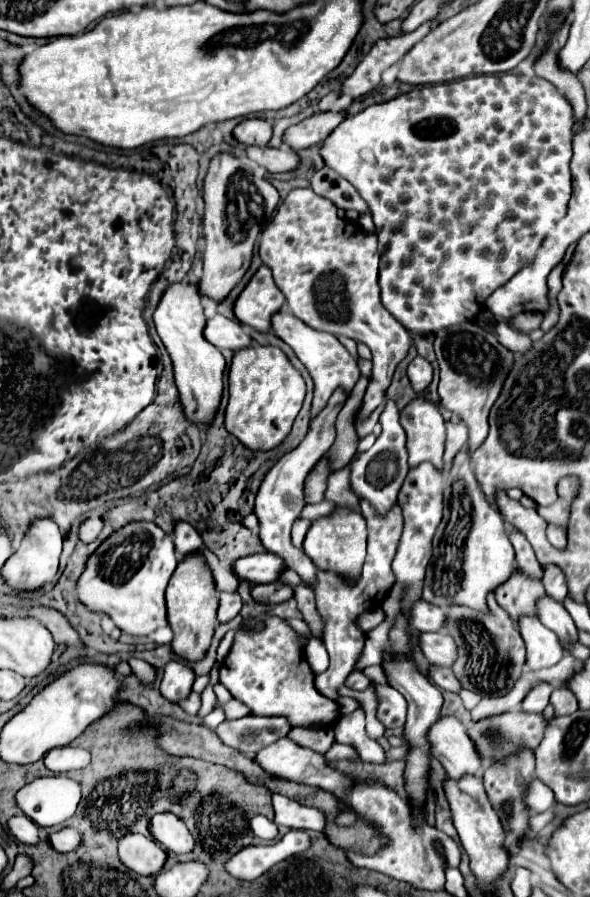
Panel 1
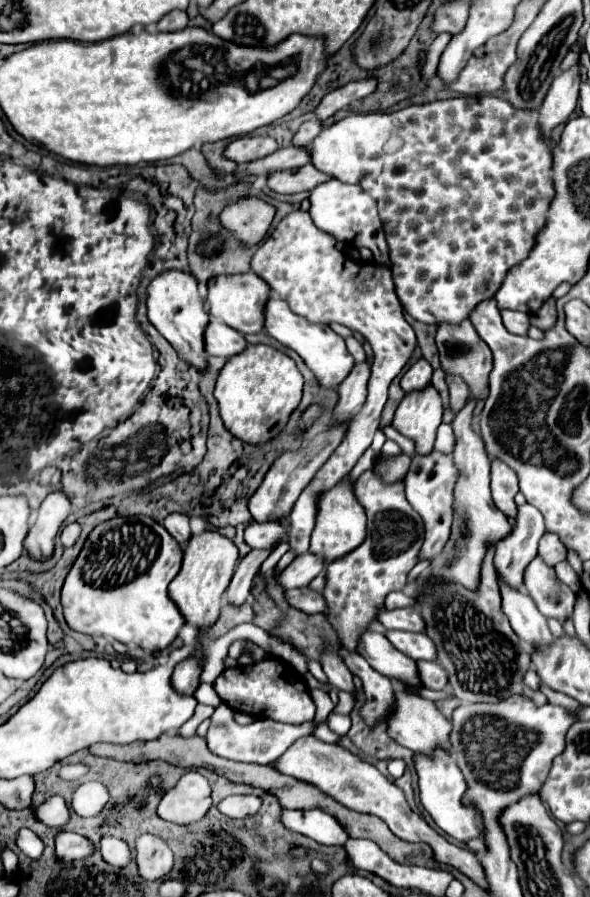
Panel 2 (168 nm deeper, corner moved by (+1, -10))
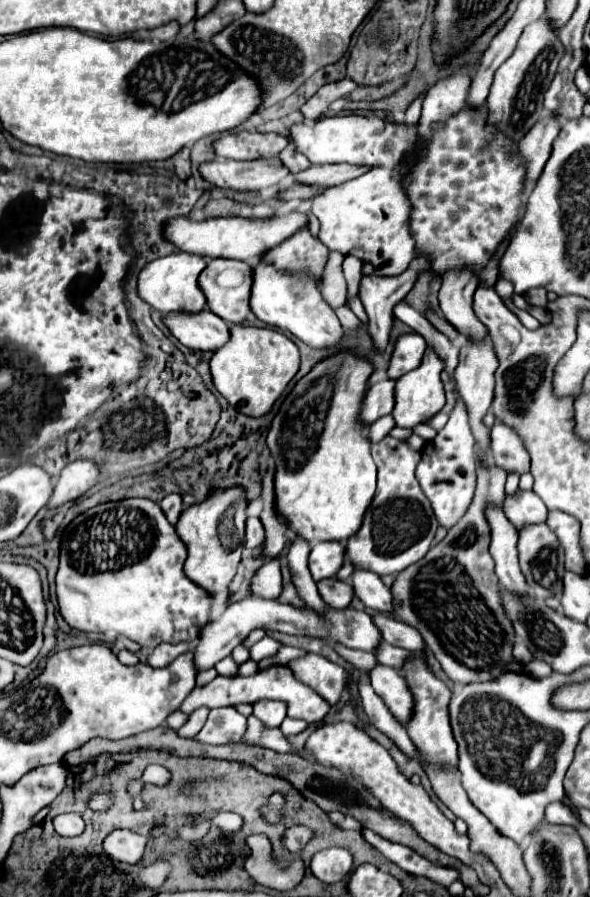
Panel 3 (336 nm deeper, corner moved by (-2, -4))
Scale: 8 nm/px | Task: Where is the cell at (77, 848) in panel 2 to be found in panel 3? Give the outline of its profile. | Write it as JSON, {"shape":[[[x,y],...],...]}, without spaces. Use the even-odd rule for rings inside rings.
{"shape":[[[60,814],[54,818],[54,828],[60,836],[80,836],[84,832],[84,820],[76,814]]]}

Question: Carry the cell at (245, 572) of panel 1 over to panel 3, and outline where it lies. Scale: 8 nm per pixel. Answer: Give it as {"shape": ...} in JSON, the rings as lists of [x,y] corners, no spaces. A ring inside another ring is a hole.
{"shape":[[[318,542],[310,552],[310,572],[312,578],[318,582],[322,578],[332,578],[344,562],[344,544],[334,542]]]}

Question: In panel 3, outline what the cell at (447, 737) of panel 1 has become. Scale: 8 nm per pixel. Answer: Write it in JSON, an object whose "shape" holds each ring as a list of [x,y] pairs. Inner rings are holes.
{"shape":[[[378,664],[370,672],[370,684],[376,690],[376,694],[384,700],[386,708],[392,712],[392,716],[406,726],[414,716],[414,694],[402,674],[394,668],[386,668]]]}

